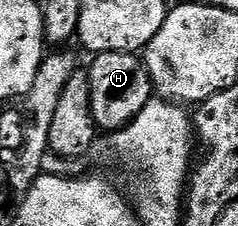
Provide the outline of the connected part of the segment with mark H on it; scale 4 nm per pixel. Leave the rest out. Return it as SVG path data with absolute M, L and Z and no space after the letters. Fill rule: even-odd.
M100 52L89 67L91 77L91 105L96 129L110 134L118 132L153 99L151 75L142 59L133 52Z

